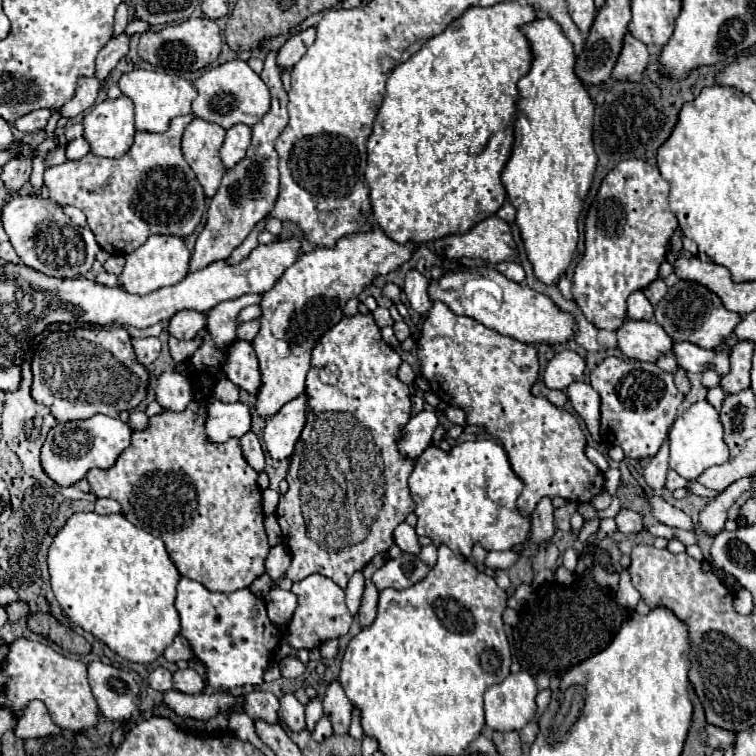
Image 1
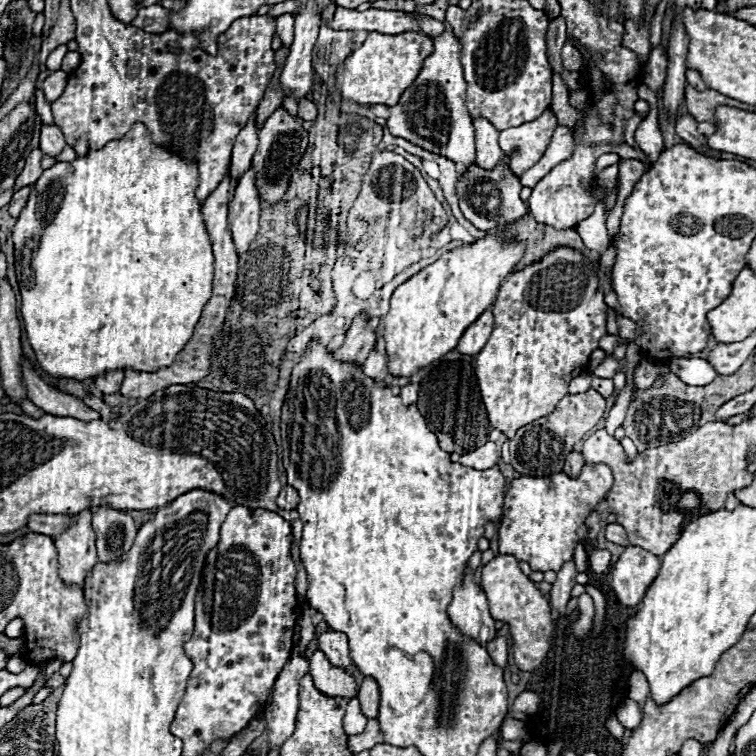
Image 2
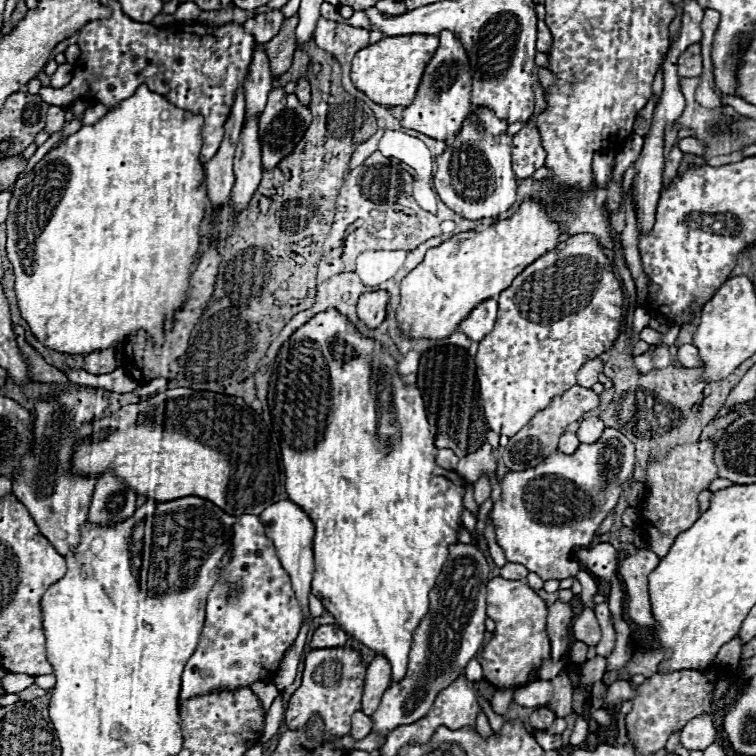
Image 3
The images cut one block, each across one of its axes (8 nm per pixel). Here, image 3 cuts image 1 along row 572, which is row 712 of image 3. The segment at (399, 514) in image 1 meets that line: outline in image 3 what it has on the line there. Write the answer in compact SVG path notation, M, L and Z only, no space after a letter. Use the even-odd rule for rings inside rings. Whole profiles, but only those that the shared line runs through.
M324 648L310 650L304 658L304 676L302 686L292 694L286 710L284 722L288 728L302 728L312 714L320 714L324 718L324 728L328 734L346 736L350 734L350 716L360 710L362 684L364 684L366 664L362 664L360 654L344 648Z

